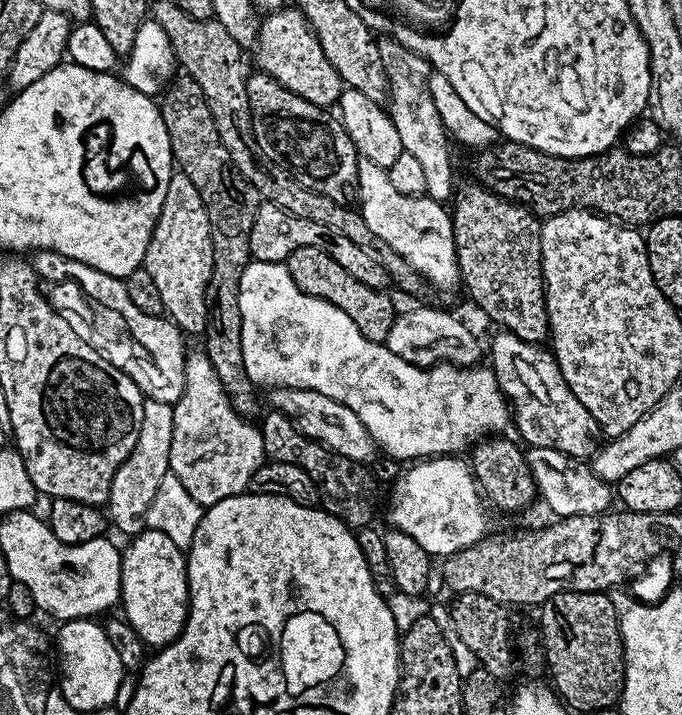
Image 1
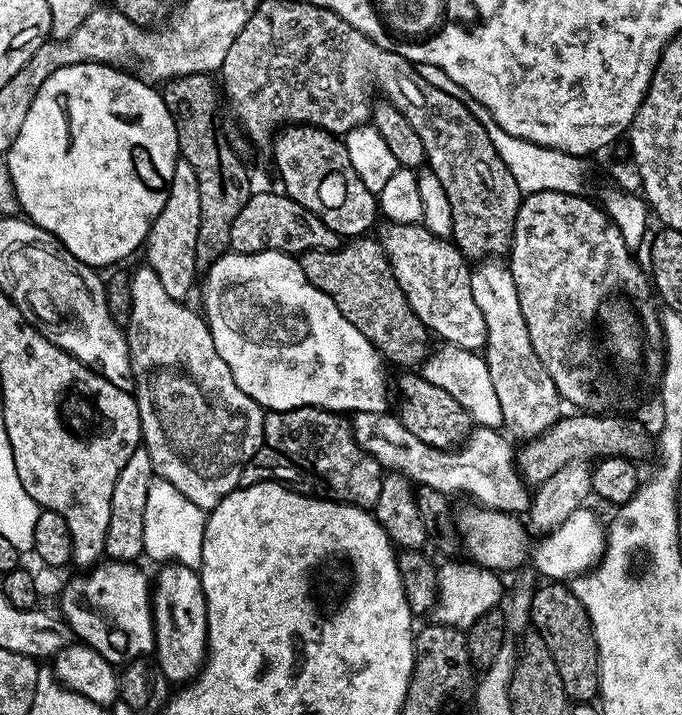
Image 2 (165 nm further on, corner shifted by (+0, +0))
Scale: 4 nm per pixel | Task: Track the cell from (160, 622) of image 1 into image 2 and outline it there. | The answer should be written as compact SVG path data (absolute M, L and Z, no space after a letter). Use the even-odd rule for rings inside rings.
M168 562L154 576L152 601L152 629L156 631L154 659L160 665L162 674L173 685L180 686L199 676L208 650L208 615L204 587L200 584L197 569L184 564Z

